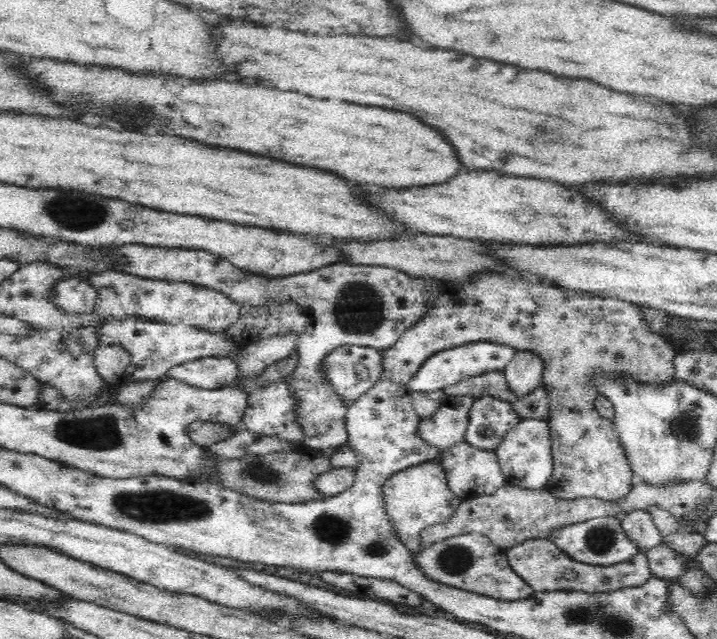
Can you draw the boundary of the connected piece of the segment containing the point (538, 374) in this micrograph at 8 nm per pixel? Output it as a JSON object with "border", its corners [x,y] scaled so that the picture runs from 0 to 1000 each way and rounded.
{"border":[[[720,551],[715,562],[703,574],[710,606],[722,618],[739,617],[757,604],[756,563],[739,551]]]}

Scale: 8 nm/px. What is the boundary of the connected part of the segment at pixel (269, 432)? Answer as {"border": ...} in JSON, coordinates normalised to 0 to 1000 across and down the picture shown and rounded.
{"border":[[[400,590],[382,595],[379,601],[363,604],[354,613],[349,613],[336,668],[346,671],[349,678],[357,682],[385,684],[385,687],[393,687],[393,690],[417,700],[423,696],[424,678],[421,665],[414,656],[416,637],[417,623],[409,613]]]}

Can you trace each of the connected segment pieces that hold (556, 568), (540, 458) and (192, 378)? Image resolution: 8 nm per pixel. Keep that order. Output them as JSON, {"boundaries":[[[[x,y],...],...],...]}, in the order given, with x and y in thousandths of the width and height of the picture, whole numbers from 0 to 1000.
{"boundaries":[[[[739,844],[731,847],[728,853],[717,854],[707,861],[711,887],[743,917],[750,926],[770,923],[815,923],[815,925],[842,925],[862,923],[876,917],[895,917],[909,897],[904,870],[900,862],[894,862],[883,873],[872,879],[852,886],[827,886],[812,879],[803,879],[780,861],[768,845]]],[[[727,656],[690,701],[704,754],[710,761],[735,767],[763,765],[771,739],[771,710],[767,668],[763,657]]],[[[287,559],[237,574],[232,587],[244,596],[254,596],[276,607],[298,609],[328,604],[332,571],[326,560]]]]}

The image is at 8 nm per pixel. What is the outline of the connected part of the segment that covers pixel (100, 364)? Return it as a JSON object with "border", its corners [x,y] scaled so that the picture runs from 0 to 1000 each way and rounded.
{"border":[[[139,538],[131,548],[130,568],[151,603],[167,601],[180,584],[184,565],[184,556],[165,538]]]}

